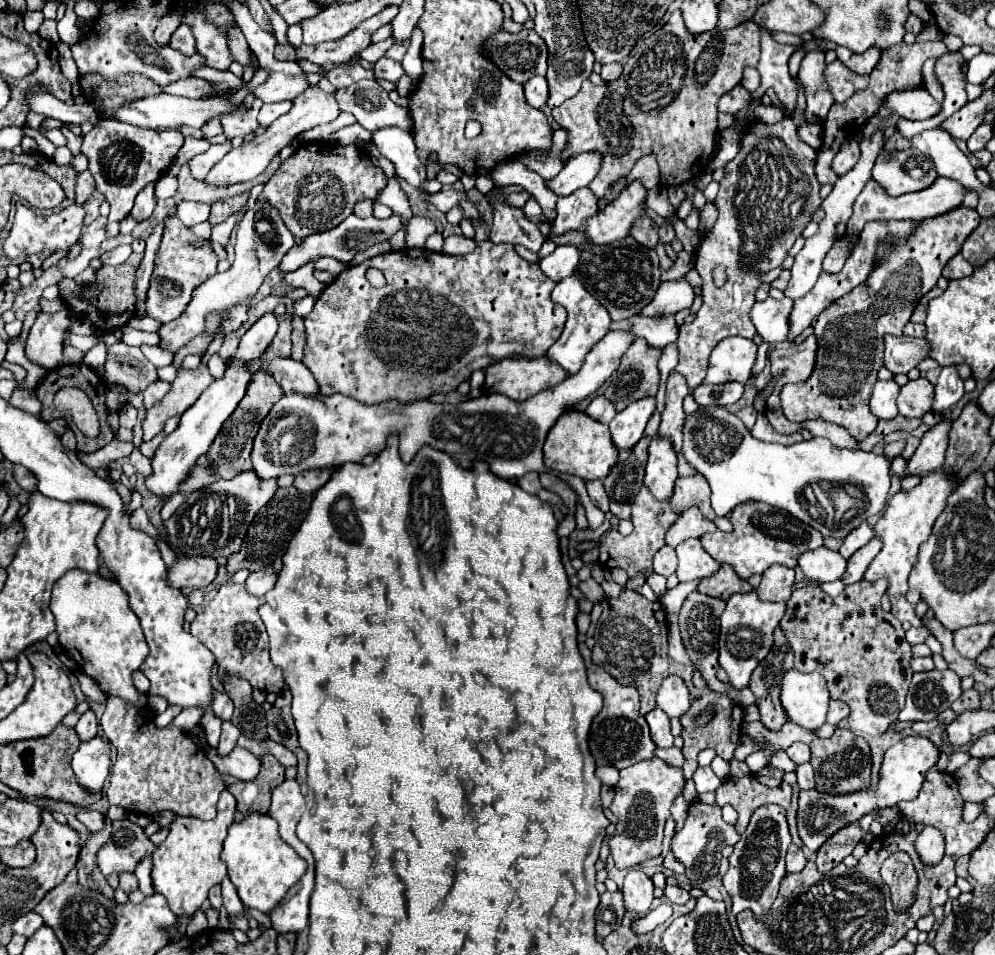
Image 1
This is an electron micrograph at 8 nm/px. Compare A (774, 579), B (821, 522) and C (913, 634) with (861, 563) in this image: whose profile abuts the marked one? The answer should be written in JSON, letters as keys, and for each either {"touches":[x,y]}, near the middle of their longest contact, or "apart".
{"A":"apart","B":"apart","C":"apart"}

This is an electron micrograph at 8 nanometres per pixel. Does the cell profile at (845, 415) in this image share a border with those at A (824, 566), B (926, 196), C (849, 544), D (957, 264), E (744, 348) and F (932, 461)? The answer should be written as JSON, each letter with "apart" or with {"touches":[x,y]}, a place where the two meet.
{"A":"apart","B":{"touches":[941,215]},"C":"apart","D":{"touches":[947,262]},"E":"apart","F":"apart"}

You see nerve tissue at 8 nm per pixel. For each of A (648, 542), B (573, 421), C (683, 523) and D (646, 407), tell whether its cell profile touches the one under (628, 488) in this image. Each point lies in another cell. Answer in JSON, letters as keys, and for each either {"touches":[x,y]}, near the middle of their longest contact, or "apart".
{"A":{"touches":[632,501]},"B":{"touches":[609,471]},"C":"apart","D":{"touches":[637,442]}}

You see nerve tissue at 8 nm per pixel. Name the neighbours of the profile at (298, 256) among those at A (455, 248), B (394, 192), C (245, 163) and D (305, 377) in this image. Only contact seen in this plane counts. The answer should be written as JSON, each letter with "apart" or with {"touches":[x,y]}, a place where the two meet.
{"A":"apart","B":{"touches":[400,219]},"C":"apart","D":"apart"}

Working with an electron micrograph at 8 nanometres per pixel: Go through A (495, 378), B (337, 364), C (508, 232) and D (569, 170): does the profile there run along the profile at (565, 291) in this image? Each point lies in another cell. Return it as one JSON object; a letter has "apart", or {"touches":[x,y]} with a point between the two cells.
{"A":{"touches":[557,364]},"B":{"touches":[565,321]},"C":"apart","D":"apart"}

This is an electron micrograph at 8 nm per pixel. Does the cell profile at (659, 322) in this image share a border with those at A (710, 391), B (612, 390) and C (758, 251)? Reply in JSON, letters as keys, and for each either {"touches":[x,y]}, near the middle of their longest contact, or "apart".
{"A":"apart","B":{"touches":[649,344]},"C":{"touches":[677,334]}}

